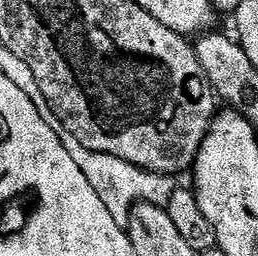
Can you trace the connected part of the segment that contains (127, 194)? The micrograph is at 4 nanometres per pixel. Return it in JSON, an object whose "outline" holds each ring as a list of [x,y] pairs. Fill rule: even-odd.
{"outline":[[[80,144],[70,145],[73,153],[73,162],[81,166],[81,174],[89,178],[89,186],[101,194],[101,202],[105,202],[105,210],[113,214],[113,218],[121,225],[126,225],[127,218],[131,214],[131,209],[136,204],[158,204],[165,206],[169,198],[173,198],[173,190],[177,186],[174,176],[165,174],[153,174],[149,170],[141,170],[133,166],[133,162],[124,162],[121,158],[113,158],[113,154],[97,154],[96,152],[85,152]]]}

